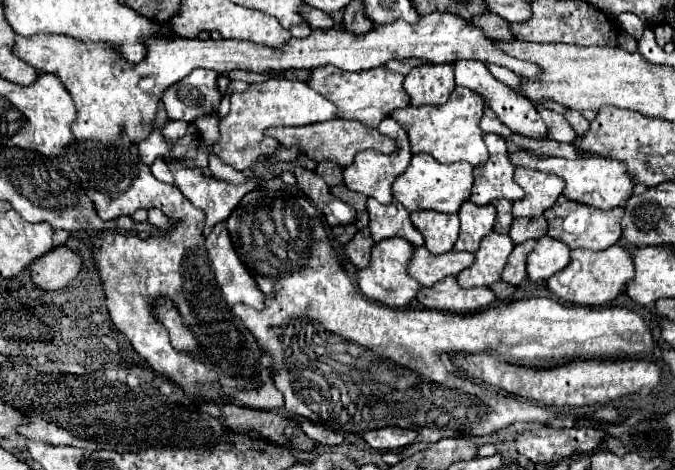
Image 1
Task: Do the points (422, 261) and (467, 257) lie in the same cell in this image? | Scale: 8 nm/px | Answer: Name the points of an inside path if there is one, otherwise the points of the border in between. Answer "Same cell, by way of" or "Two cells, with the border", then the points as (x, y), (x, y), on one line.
Same cell, by way of (445, 258)

